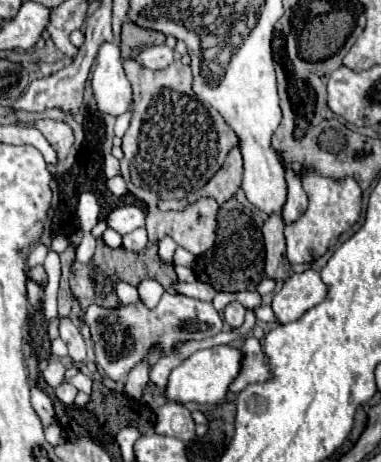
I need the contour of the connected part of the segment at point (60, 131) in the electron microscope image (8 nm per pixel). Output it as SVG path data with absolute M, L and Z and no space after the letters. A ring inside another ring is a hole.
M41 120L41 122L35 122L35 126L49 140L53 150L57 152L57 158L65 160L65 156L69 154L71 146L73 146L73 130L71 130L71 126L67 122L61 122L61 120Z

